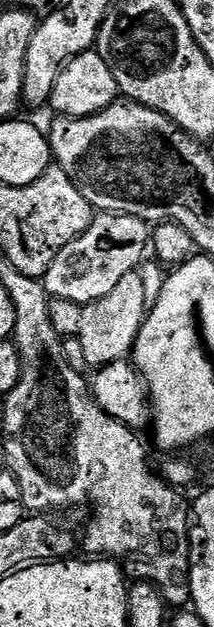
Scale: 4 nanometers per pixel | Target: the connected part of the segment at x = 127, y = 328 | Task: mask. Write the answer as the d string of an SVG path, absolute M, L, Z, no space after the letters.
M140 271L127 274L127 278L121 279L115 290L111 290L111 294L85 305L79 343L86 362L91 366L90 369L96 370L105 364L126 359L133 351L133 343L137 341L141 323L145 321L146 315L147 305Z

